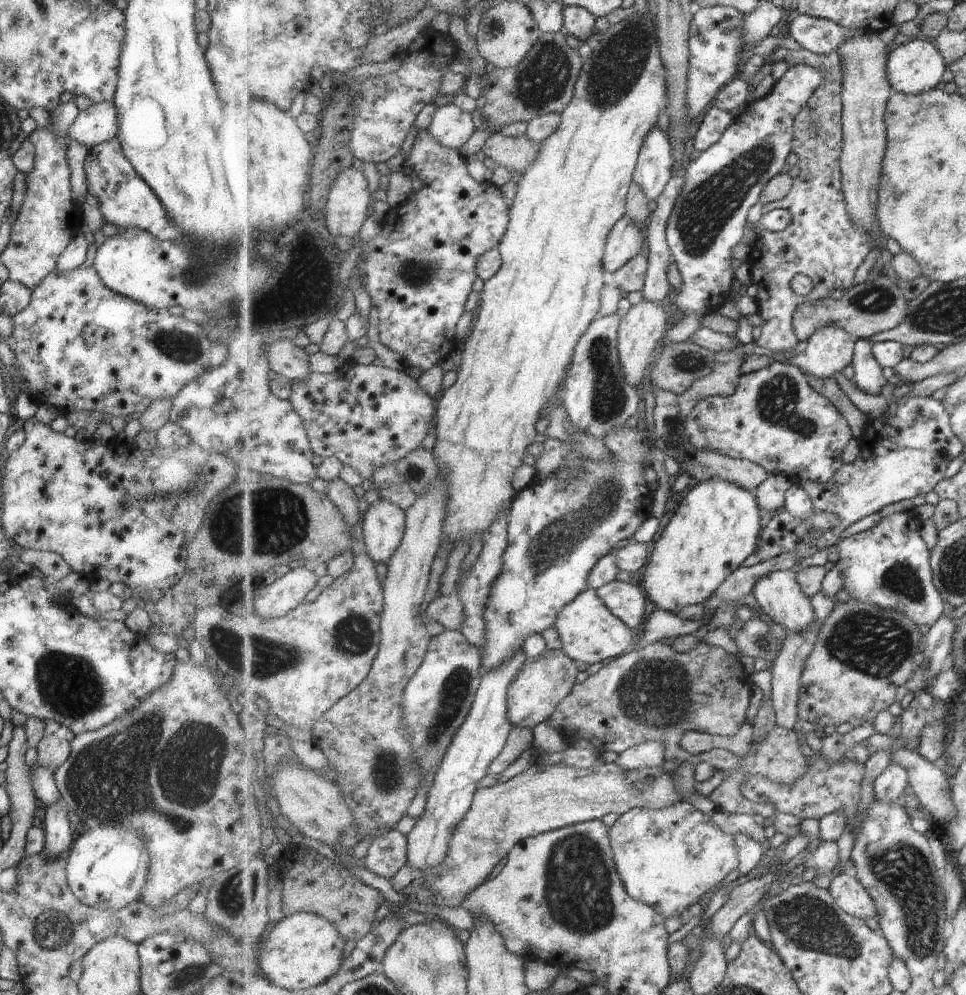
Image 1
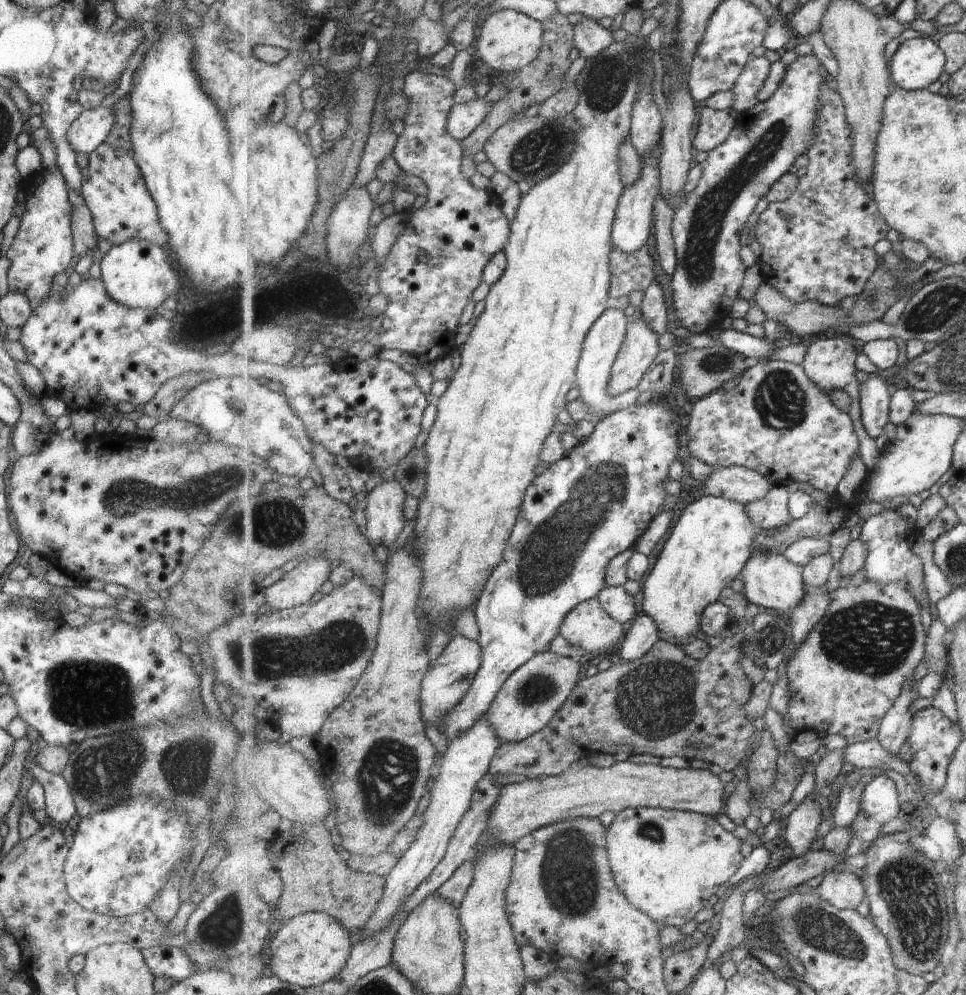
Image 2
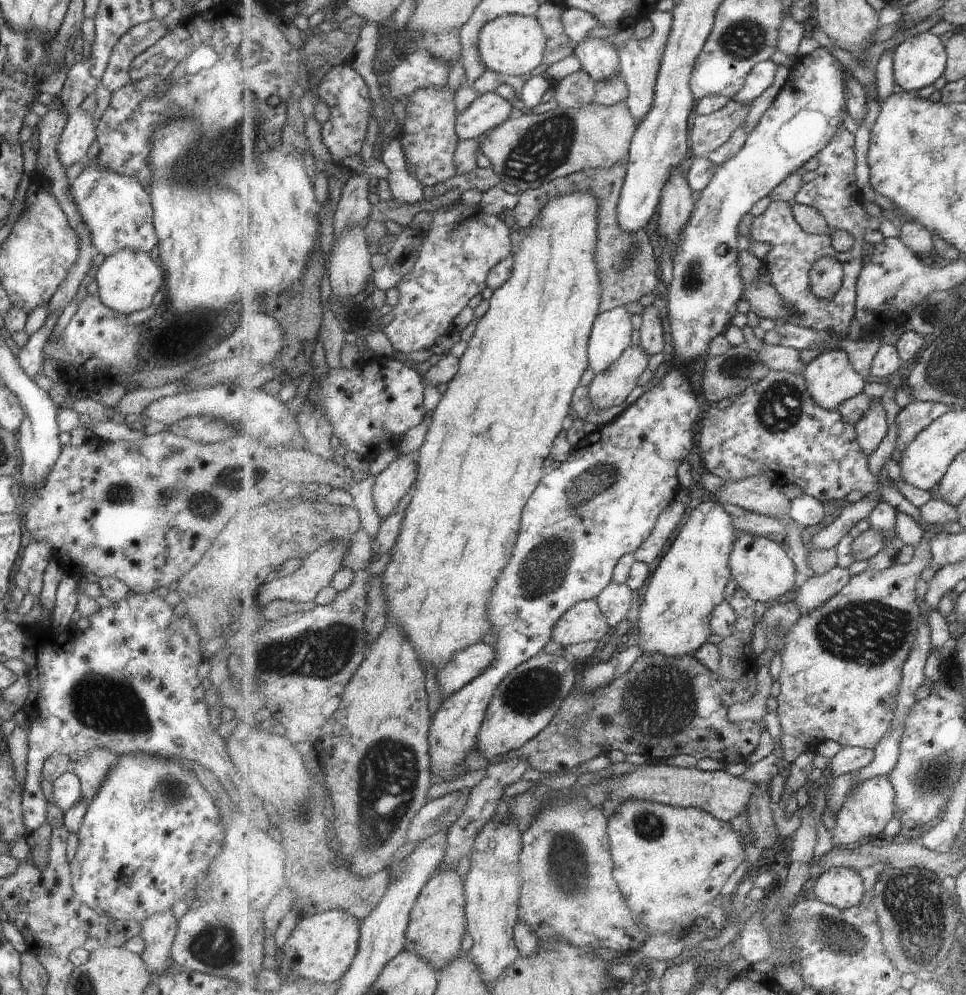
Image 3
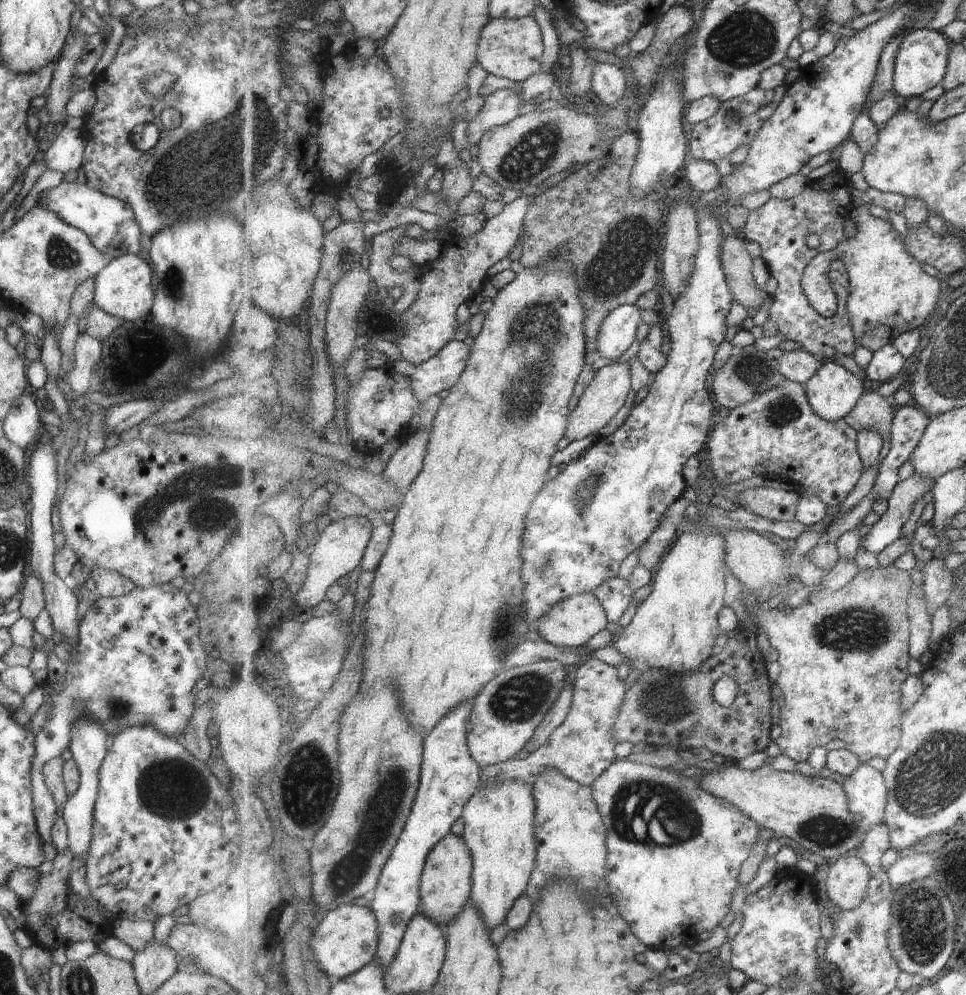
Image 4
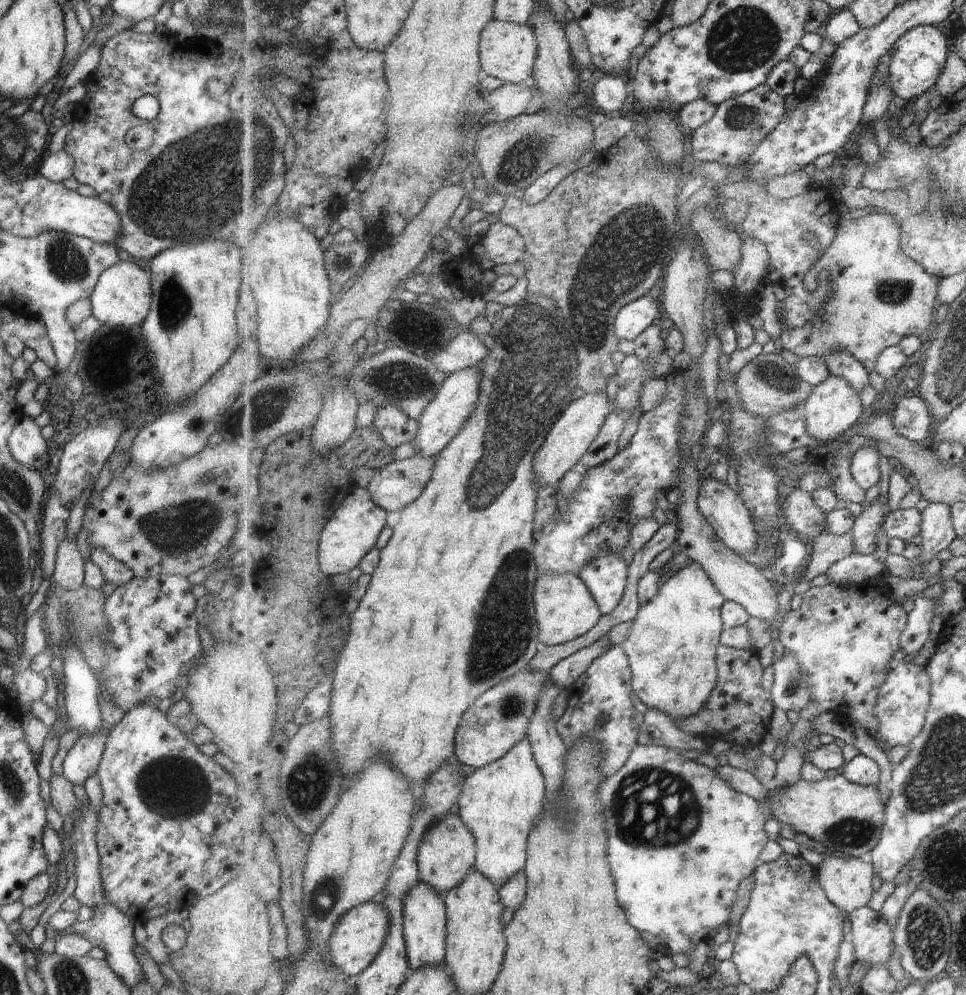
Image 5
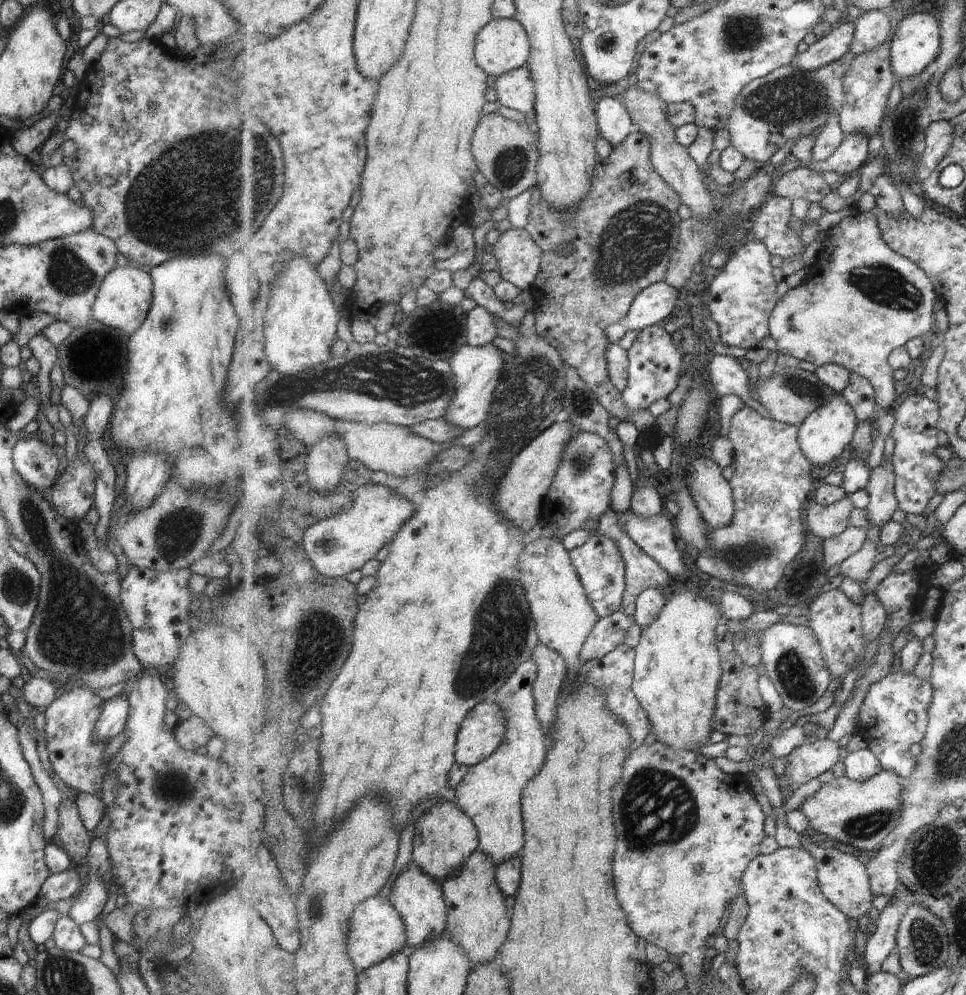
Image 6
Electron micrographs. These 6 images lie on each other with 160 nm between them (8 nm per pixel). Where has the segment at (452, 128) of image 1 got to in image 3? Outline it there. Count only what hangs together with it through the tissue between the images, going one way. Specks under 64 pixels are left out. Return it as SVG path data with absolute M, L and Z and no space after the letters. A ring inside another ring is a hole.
M483 93L456 120L456 131L463 141L477 139L511 118L513 106L496 93Z

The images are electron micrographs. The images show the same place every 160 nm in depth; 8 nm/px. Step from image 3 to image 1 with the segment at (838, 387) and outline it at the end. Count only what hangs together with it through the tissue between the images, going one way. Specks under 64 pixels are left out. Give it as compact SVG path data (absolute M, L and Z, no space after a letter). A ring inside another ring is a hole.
M829 325L807 340L807 348L789 358L787 363L798 366L806 375L833 379L852 364L857 339L845 329Z

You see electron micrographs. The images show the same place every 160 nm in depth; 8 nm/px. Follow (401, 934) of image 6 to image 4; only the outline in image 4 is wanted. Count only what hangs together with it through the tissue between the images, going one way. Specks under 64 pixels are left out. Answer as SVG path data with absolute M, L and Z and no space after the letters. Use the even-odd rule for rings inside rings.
M344 905L325 914L309 940L313 960L327 976L339 979L352 976L371 964L376 958L379 944L379 929L373 910L367 907Z

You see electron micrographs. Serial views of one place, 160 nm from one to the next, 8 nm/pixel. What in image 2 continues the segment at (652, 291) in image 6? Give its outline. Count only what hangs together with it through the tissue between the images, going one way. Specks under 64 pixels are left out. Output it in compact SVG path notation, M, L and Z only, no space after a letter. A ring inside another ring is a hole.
M608 308L604 315L593 325L592 330L589 331L588 338L584 342L584 350L577 369L578 398L583 399L592 411L602 414L604 418L614 412L633 406L637 402L639 394L641 394L638 389L630 390L616 397L608 393L612 370L624 344L625 337L628 335L629 323L628 316L625 316L621 309Z

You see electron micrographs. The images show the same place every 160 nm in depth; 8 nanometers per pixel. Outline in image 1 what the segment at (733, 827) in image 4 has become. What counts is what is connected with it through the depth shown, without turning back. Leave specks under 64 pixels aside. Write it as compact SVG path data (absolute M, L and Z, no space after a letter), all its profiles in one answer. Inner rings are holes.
M689 802L659 810L630 810L610 827L610 840L617 870L628 893L659 910L665 919L681 916L699 899L717 890L740 867L735 837Z

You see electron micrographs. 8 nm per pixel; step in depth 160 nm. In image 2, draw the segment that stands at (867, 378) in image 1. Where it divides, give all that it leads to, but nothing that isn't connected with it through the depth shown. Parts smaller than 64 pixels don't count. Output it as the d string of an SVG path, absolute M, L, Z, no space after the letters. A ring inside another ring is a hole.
M869 374L868 380L860 384L860 419L864 430L874 440L886 434L892 395L891 385L877 375Z

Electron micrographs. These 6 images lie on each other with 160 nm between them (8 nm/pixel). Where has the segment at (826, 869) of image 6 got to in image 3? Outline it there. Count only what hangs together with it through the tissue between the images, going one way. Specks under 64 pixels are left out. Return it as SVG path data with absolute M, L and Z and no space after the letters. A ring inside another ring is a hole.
M831 867L811 882L819 900L848 909L861 904L865 894L865 884L857 869L853 867Z

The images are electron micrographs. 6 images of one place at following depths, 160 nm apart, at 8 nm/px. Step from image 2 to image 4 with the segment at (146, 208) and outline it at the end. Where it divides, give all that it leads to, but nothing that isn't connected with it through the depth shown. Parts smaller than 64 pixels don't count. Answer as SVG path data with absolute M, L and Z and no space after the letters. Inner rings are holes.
M61 181L57 186L45 189L39 194L38 204L45 207L49 212L55 213L57 218L66 222L69 226L82 230L91 241L91 244L108 259L118 257L122 254L136 254L144 247L141 242L141 233L134 219L133 209L122 200L107 196L98 190L89 188L85 184L77 184L75 181Z

